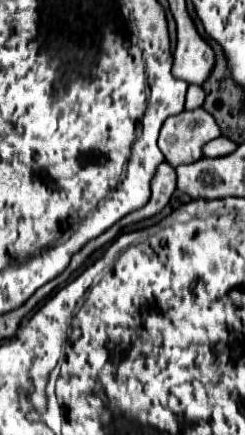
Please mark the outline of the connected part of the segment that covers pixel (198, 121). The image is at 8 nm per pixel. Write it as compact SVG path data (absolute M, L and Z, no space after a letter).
M197 107L165 119L159 135L159 149L173 167L195 163L203 157L203 145L219 135L221 129L217 121L203 107Z

